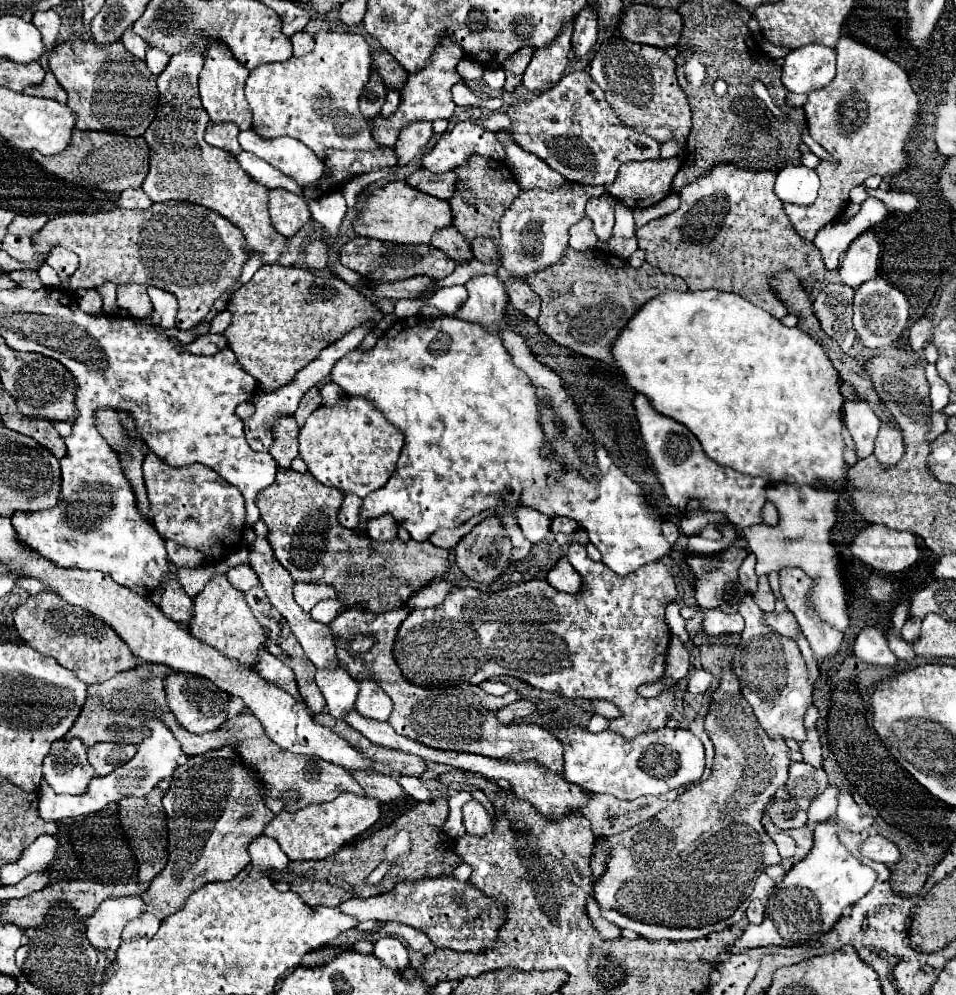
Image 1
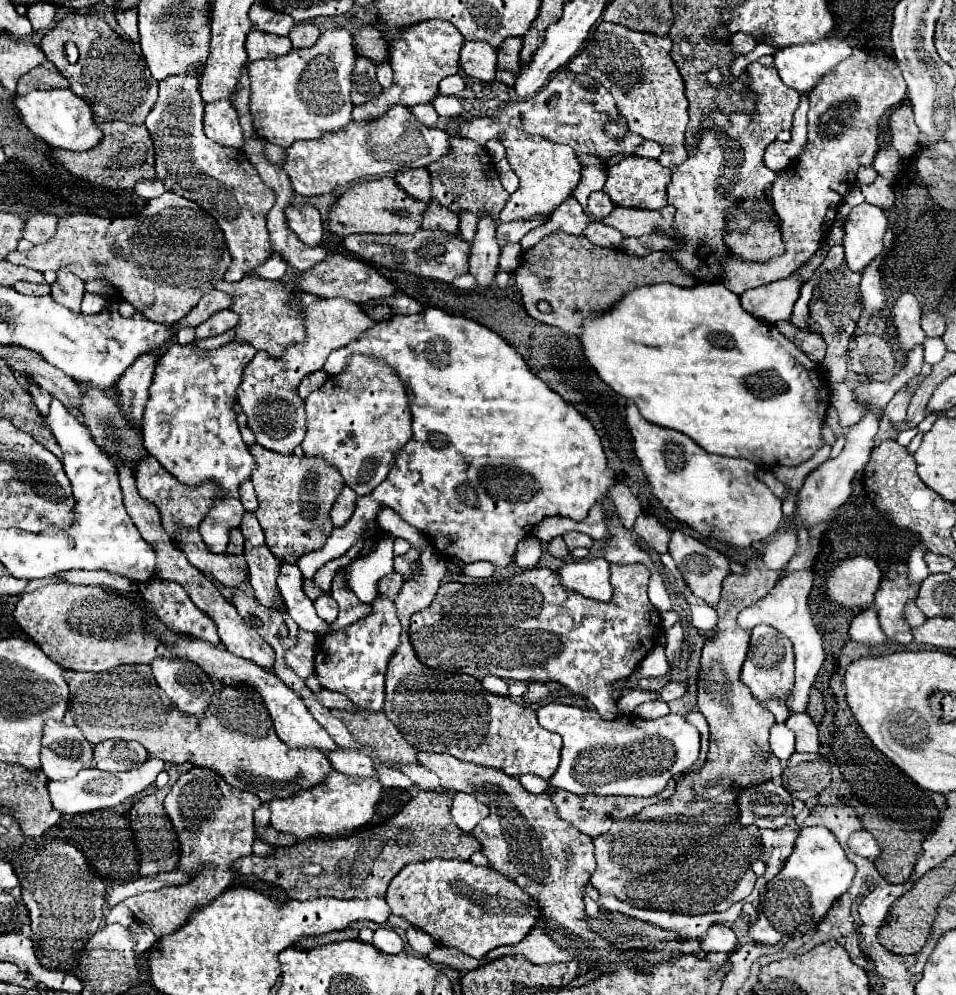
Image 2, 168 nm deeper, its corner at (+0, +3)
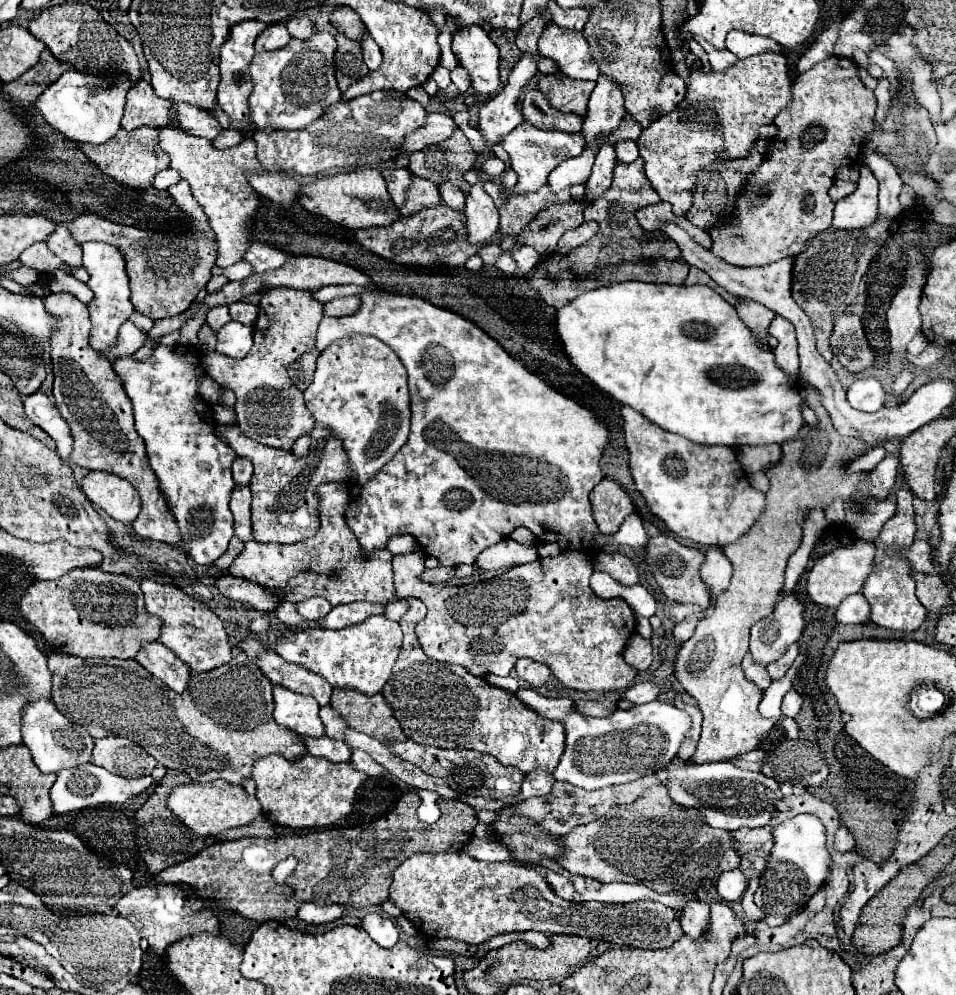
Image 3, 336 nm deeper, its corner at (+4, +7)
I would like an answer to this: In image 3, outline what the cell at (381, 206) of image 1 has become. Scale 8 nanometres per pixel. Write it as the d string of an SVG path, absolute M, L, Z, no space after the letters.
M359 169L351 173L337 173L329 177L315 179L307 185L299 187L297 201L315 215L321 215L333 223L345 225L349 229L363 227L385 227L391 225L401 213L391 203L391 197L385 187L385 179L377 169Z

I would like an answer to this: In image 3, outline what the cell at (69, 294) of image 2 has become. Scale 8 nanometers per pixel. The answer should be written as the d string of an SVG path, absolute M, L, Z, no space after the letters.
M53 293L43 299L45 309L57 317L57 327L51 335L51 359L53 359L53 397L61 417L69 423L73 437L73 451L69 461L77 463L89 471L107 471L127 479L141 497L141 511L133 521L133 529L147 539L157 539L165 543L179 541L179 527L171 511L165 507L165 497L159 491L157 477L149 465L145 443L133 425L131 399L125 395L121 381L113 373L107 357L97 355L89 347L89 311L71 293Z

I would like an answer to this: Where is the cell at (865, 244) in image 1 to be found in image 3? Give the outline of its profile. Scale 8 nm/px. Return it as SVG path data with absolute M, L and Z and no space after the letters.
M861 167L857 191L839 199L833 211L835 229L867 227L877 217L877 179L867 167Z

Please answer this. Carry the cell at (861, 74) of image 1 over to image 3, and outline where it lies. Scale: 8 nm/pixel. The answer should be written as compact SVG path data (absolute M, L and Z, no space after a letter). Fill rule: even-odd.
M829 57L821 63L815 63L811 69L795 79L795 83L791 85L791 93L793 95L789 105L775 117L777 133L769 141L769 153L763 157L763 163L757 167L757 171L749 173L749 179L743 183L741 193L737 193L731 215L725 221L717 223L717 227L711 227L707 231L713 239L711 253L737 267L761 267L783 257L797 255L805 249L805 243L813 235L829 229L835 203L831 201L827 191L835 183L835 173L843 165L859 163L865 135L873 131L877 99L873 91L869 91L859 81L857 67L851 59ZM807 193L813 193L815 199L815 209L811 213L803 213L803 201Z

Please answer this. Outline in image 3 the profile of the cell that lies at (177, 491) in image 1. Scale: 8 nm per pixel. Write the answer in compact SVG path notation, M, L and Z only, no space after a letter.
M89 471L81 479L81 489L91 503L105 509L117 521L131 523L139 514L141 500L138 492L127 480L116 475Z

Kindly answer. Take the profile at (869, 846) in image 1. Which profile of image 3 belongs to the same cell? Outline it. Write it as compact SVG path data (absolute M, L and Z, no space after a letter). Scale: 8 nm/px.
M839 827L837 829L833 849L835 851L853 851L855 849L855 839L853 839L853 835L845 827Z

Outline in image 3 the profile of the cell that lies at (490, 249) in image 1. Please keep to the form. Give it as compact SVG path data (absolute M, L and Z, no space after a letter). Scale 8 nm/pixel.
M449 181L441 183L439 185L439 195L441 195L443 203L449 205L451 209L457 209L457 211L465 209L465 193L457 185L453 185Z

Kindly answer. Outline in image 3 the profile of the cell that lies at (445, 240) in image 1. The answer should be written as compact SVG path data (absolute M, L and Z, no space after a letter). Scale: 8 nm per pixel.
M411 175L411 185L405 197L405 203L401 205L401 215L413 215L421 211L421 207L435 207L441 203L441 195L437 191L435 183L429 183L429 179Z

